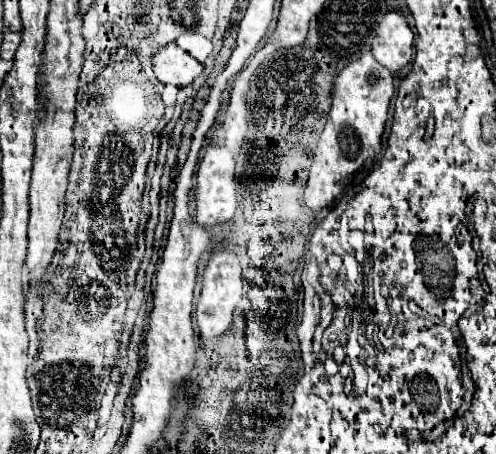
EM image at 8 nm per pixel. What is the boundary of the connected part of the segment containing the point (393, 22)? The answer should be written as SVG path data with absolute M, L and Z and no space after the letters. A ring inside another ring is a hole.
M389 11L377 26L373 56L387 70L401 70L413 56L413 32L398 11Z

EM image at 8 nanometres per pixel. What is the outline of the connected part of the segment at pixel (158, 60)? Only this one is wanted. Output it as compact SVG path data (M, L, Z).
M177 44L163 46L153 54L151 60L155 78L163 84L173 84L177 88L191 84L203 72L203 64L189 56L185 50L181 50Z

